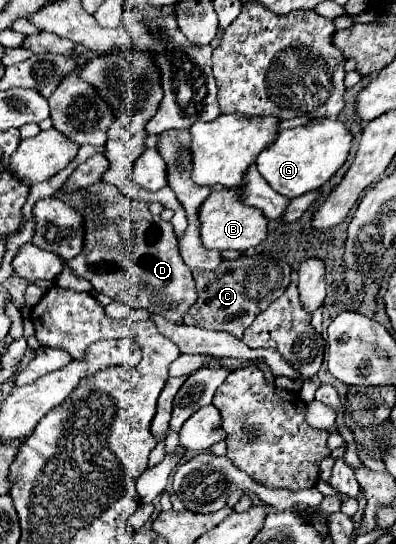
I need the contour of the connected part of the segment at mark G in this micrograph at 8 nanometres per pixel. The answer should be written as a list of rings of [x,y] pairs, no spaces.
[[[331,118],[315,120],[315,124],[281,130],[277,140],[265,148],[257,158],[257,170],[265,178],[265,182],[279,194],[287,198],[303,196],[305,192],[321,188],[345,162],[351,148],[351,132],[349,128]]]

